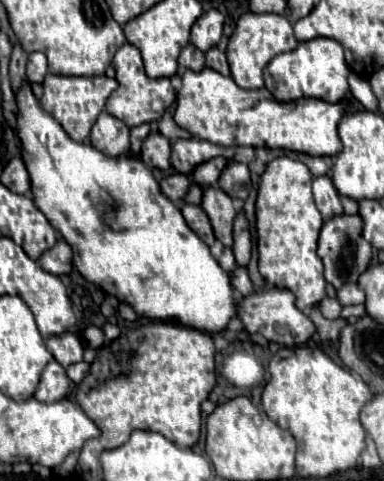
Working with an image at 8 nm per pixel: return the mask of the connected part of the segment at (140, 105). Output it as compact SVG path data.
M125 43L113 57L115 67L115 79L119 81L119 87L109 95L105 111L117 119L121 119L127 127L135 127L141 123L157 121L165 113L165 109L175 101L175 91L169 83L169 79L149 79L143 69L141 53L137 47Z

